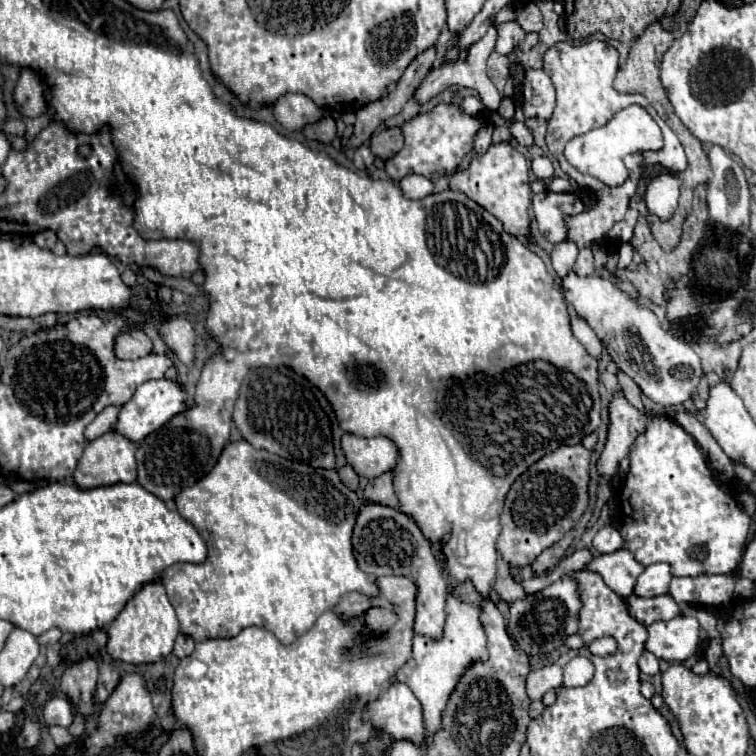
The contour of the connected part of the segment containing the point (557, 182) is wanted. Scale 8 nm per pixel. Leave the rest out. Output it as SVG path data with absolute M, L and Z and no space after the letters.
M561 177L554 178L550 182L548 189L553 192L574 192L575 191L571 181L567 178L561 178Z

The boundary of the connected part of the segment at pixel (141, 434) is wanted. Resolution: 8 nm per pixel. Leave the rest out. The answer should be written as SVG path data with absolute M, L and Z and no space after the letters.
M165 378L149 380L147 384L141 384L135 390L135 396L131 396L131 400L127 404L121 406L113 430L123 432L123 436L127 436L127 440L131 440L131 442L141 442L145 436L149 436L151 432L161 428L165 422L169 422L175 414L183 412L185 408L187 408L185 390L177 382L171 382Z

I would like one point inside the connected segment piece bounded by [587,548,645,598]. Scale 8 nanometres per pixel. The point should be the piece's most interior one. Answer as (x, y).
(620, 568)

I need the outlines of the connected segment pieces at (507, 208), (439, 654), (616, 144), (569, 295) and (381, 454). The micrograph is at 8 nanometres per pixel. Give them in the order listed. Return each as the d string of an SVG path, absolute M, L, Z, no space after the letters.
M499 142L491 144L485 154L473 156L469 168L457 170L449 180L451 190L461 190L465 196L475 200L481 208L491 212L511 236L523 238L529 236L529 206L531 206L531 188L529 188L529 166L525 156L511 144Z
M451 596L447 600L447 626L441 640L429 640L427 636L415 636L413 638L413 656L397 670L397 674L391 678L391 682L403 682L407 684L413 694L423 704L423 716L427 726L427 736L431 736L439 728L441 710L447 706L449 694L455 690L459 678L473 662L487 660L487 648L485 648L485 632L479 622L479 610L463 604L459 598Z
M629 106L621 112L617 112L605 126L595 128L587 134L575 136L565 146L565 158L571 166L575 166L579 172L589 174L597 180L601 180L607 186L619 186L627 180L629 172L623 164L623 158L637 150L659 150L663 146L663 134L655 120L647 114L641 106Z
M569 272L563 278L563 292L575 312L595 330L601 340L607 342L615 364L639 384L647 398L661 406L673 406L683 404L693 396L705 374L701 358L683 338L661 326L651 310L639 306L635 300L623 294L615 282L601 276L581 278L575 272Z
M345 434L341 438L341 448L345 452L347 462L355 468L355 472L367 478L375 478L391 470L399 460L399 450L395 442L387 436L361 438Z

